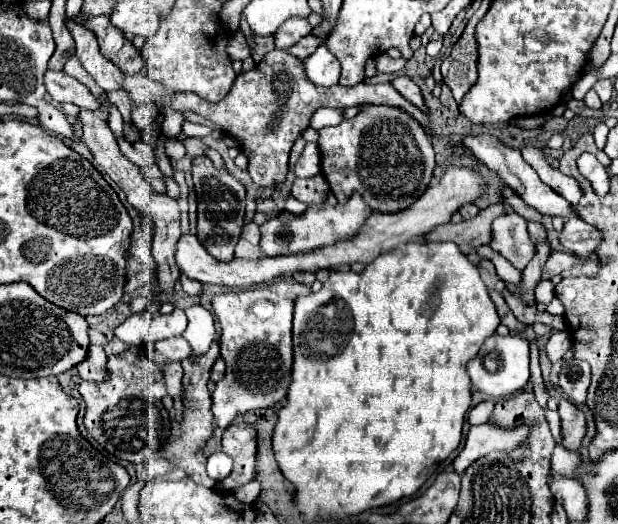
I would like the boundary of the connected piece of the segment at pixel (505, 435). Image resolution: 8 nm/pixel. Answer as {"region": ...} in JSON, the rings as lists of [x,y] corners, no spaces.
{"region":[[[493,421],[471,427],[467,433],[467,443],[463,451],[455,457],[453,469],[463,473],[473,461],[485,457],[491,451],[515,451],[527,443],[527,433],[531,433],[531,425],[521,425],[515,429],[503,429]]]}

